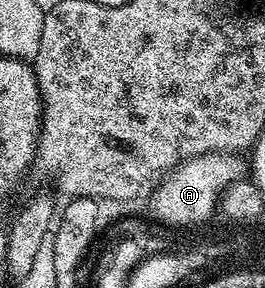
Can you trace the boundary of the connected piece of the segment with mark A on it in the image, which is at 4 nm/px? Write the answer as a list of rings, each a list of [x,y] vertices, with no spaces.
[[[203,154],[168,171],[157,181],[150,195],[155,221],[173,228],[192,226],[195,222],[207,223],[217,212],[225,190],[245,177],[246,162],[240,158],[243,157],[236,154]]]

